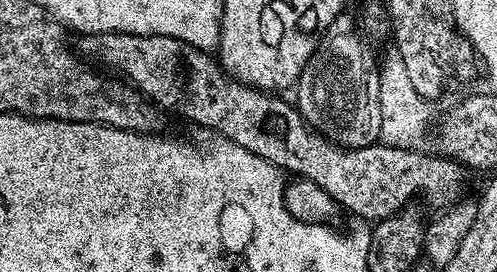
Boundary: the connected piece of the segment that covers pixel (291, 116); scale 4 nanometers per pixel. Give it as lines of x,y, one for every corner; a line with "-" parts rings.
86,33
79,40
78,53
85,62
105,65
100,67
127,81
157,109
165,114
177,113
209,129
209,134
246,147
246,151
278,166
285,174
297,173
297,178
318,183
339,208
341,205
349,209
356,216
353,218
361,222
386,219
415,202
412,201
415,197
433,205
433,210
443,211
465,196
466,169
459,161
383,143
342,149
306,125
304,116
291,100
283,101
280,98
283,96
244,85
228,76
211,52
182,39
170,39
166,35

